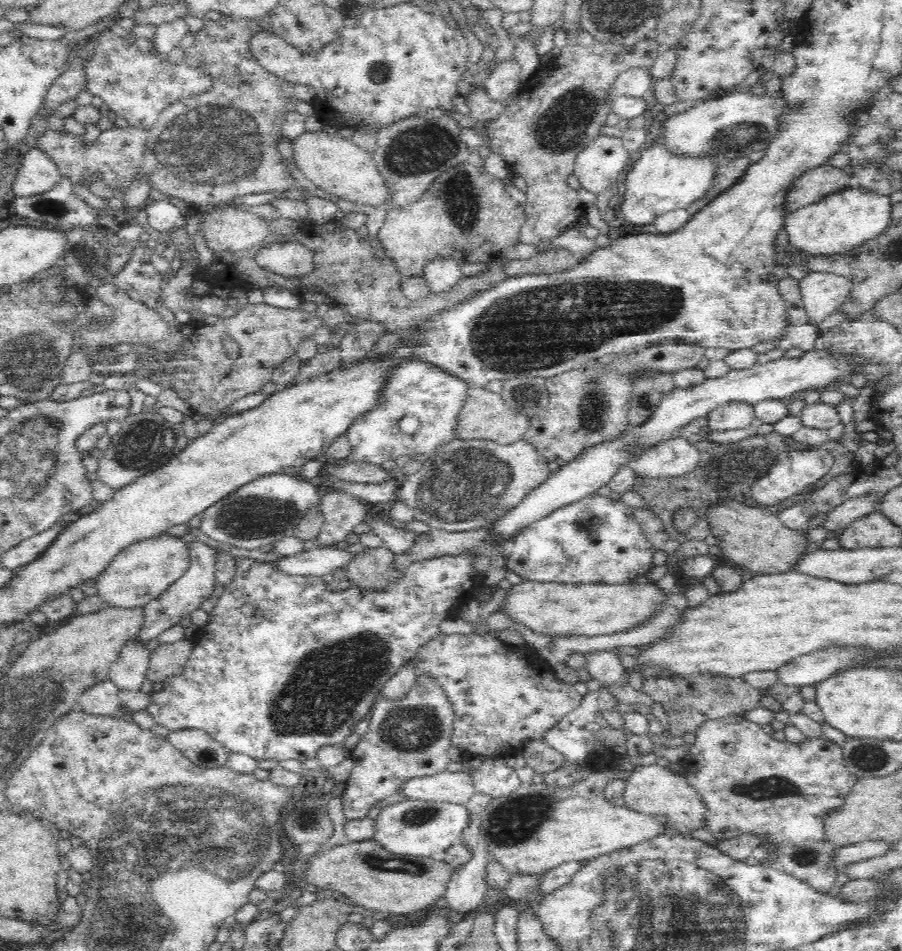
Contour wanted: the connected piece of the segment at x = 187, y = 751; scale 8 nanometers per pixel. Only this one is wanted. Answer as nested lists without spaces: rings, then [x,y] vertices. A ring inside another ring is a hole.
[[[198,729],[171,731],[167,739],[192,763],[203,768],[221,768],[231,754],[221,742]]]

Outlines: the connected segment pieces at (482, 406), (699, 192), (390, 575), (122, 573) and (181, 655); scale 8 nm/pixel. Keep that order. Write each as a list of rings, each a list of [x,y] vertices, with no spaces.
[[[467,387],[464,402],[460,412],[456,414],[456,427],[453,428],[453,437],[458,440],[482,439],[497,443],[513,443],[522,439],[528,431],[530,418],[516,414],[505,402],[501,395],[490,392],[486,387]]]
[[[654,143],[650,148],[642,150],[640,159],[627,170],[627,179],[624,180],[626,193],[618,211],[630,224],[648,226],[654,224],[662,214],[680,208],[687,209],[690,204],[707,194],[708,187],[712,185],[715,164],[718,163],[709,159],[672,158],[661,146]]]
[[[384,546],[358,553],[345,574],[360,593],[387,593],[392,585],[406,577],[406,569],[399,566],[397,556]]]
[[[158,535],[135,542],[119,552],[104,570],[96,574],[97,595],[108,608],[134,610],[158,598],[188,568],[184,542],[172,535]]]
[[[189,638],[172,643],[160,643],[160,646],[152,651],[147,683],[164,682],[178,674],[188,661],[192,646]]]

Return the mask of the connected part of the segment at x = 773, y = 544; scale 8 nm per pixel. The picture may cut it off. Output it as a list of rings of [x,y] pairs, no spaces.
[[[730,500],[710,506],[704,516],[710,532],[717,538],[717,545],[721,550],[720,557],[729,559],[738,565],[738,568],[760,572],[761,575],[783,573],[796,562],[796,558],[800,558],[800,554],[806,553],[808,540],[805,532],[784,526],[777,515],[761,507]]]

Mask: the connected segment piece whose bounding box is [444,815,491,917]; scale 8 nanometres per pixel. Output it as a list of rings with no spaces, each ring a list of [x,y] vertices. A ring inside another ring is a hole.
[[[474,815],[471,828],[462,838],[462,842],[475,852],[475,857],[452,877],[444,898],[444,906],[456,916],[465,917],[486,905],[486,866],[491,857],[488,854],[486,839],[480,832],[479,821],[480,818]]]

